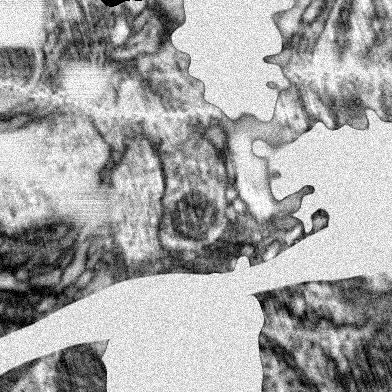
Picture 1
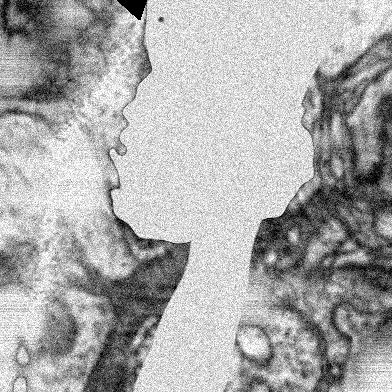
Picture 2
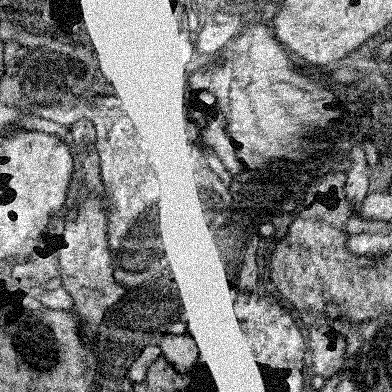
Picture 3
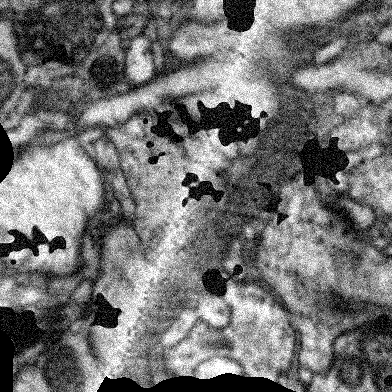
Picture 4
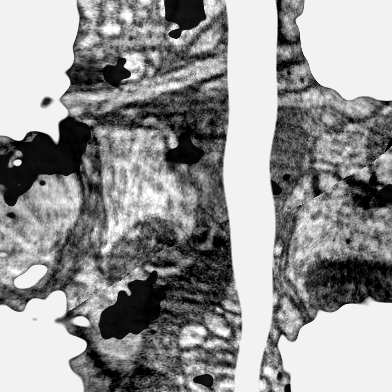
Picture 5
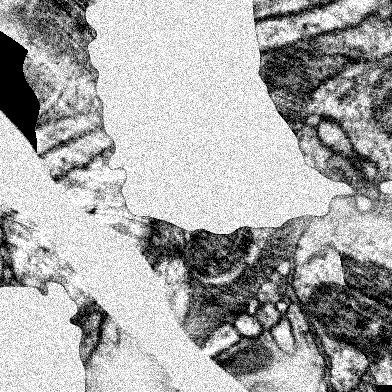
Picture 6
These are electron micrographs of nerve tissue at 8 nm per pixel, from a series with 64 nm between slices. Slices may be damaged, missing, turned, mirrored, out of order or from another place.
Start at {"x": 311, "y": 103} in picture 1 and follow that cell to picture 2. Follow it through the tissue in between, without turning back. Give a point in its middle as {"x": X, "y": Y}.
{"x": 337, "y": 162}

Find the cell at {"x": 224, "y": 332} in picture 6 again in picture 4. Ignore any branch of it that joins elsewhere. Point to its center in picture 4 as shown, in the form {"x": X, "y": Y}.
{"x": 186, "y": 321}

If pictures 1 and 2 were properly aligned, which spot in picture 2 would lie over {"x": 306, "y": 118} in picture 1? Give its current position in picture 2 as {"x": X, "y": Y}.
{"x": 320, "y": 159}

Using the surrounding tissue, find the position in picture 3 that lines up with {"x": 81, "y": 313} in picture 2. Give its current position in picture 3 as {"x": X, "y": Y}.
{"x": 66, "y": 332}

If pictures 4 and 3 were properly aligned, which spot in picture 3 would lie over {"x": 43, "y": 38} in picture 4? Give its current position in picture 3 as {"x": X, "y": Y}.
{"x": 13, "y": 21}

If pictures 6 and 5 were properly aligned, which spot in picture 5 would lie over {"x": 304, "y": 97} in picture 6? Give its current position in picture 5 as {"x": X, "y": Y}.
{"x": 306, "y": 143}

